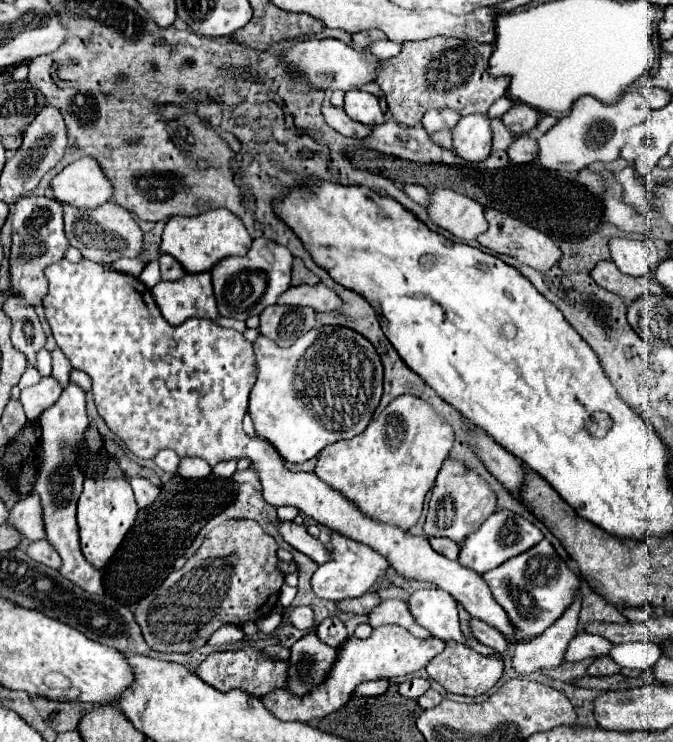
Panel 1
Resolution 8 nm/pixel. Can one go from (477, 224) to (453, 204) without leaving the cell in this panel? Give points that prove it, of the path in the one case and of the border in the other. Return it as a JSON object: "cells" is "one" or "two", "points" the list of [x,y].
{"cells":"one","points":[[454,217]]}

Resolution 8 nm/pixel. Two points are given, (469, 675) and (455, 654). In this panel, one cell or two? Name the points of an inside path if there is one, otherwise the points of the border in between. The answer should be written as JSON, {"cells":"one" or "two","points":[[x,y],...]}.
{"cells":"one","points":[[464,662]]}

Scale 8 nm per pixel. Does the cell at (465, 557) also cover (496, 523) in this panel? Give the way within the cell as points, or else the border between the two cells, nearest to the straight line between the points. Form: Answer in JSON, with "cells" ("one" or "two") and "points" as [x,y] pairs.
{"cells":"one","points":[[481,539]]}

